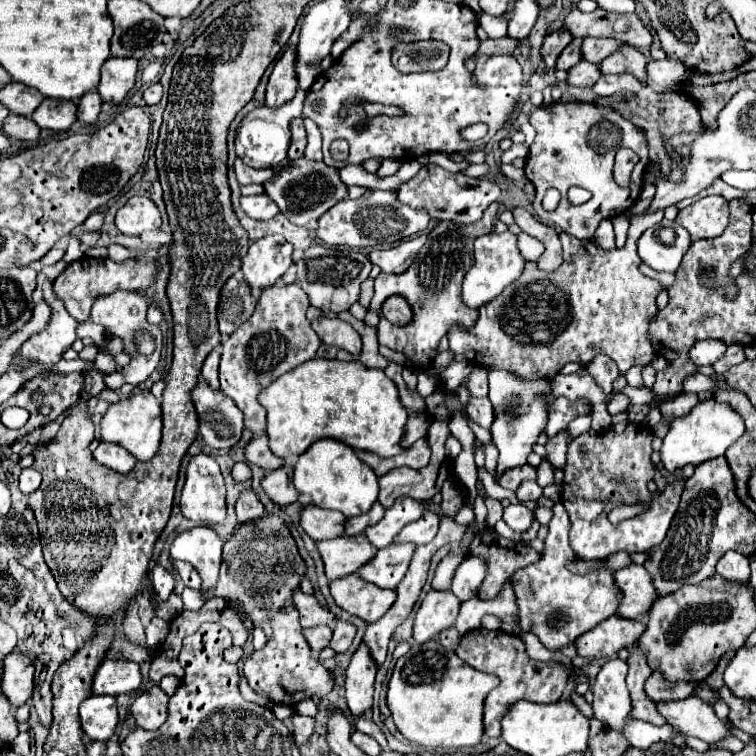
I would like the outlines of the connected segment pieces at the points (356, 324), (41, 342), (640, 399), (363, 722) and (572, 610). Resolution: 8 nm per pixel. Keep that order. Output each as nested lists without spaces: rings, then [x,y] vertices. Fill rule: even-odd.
[[[341,312],[339,314],[339,318],[341,320],[345,320],[345,322],[349,322],[357,332],[359,332],[359,336],[363,338],[363,350],[361,350],[361,354],[359,354],[359,360],[365,364],[365,366],[369,366],[369,368],[385,368],[389,362],[379,354],[379,344],[377,344],[377,330],[375,328],[369,328],[365,322],[361,322],[361,320],[357,320],[357,318],[353,318],[349,312]]]
[[[43,278],[41,280],[43,296],[51,304],[53,314],[49,318],[47,330],[43,334],[31,336],[23,346],[19,348],[19,354],[25,362],[37,360],[41,366],[51,366],[61,360],[63,352],[71,348],[71,344],[77,340],[77,320],[67,314],[63,302],[59,302],[59,296],[53,292],[53,280]]]
[[[625,386],[623,390],[613,390],[609,396],[607,396],[607,404],[611,402],[611,398],[615,396],[615,394],[625,394],[627,398],[629,398],[629,406],[635,406],[635,404],[647,404],[647,400],[651,400],[651,392],[649,392],[649,388],[633,388],[633,386]]]
[[[361,716],[361,718],[357,720],[357,730],[361,730],[361,732],[369,734],[371,738],[375,738],[383,750],[387,748],[387,740],[385,740],[385,734],[383,734],[383,732],[377,728],[377,724],[375,724],[371,718],[363,718],[363,716]]]
[[[559,500],[553,506],[553,518],[549,522],[549,534],[545,538],[545,550],[541,554],[541,560],[515,572],[521,630],[533,632],[549,650],[559,650],[561,646],[575,642],[577,636],[595,628],[599,622],[615,614],[621,600],[619,590],[613,582],[613,570],[601,568],[579,576],[567,570],[567,564],[575,558],[577,556],[569,546],[567,510]]]

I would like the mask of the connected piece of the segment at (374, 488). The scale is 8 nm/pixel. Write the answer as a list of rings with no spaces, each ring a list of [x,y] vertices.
[[[329,438],[313,442],[299,456],[299,460],[295,464],[295,472],[293,472],[293,486],[301,494],[311,496],[315,506],[339,510],[347,518],[369,512],[379,494],[375,472],[357,458],[357,454],[351,446],[337,442],[337,440],[329,440]]]

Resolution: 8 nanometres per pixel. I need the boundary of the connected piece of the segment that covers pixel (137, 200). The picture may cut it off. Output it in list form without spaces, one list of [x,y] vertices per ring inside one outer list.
[[[133,196],[127,200],[123,208],[119,208],[115,216],[115,224],[119,232],[127,236],[139,236],[141,232],[161,228],[161,214],[151,198]]]

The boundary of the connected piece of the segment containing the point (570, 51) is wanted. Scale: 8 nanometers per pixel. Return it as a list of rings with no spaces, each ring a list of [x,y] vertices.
[[[575,38],[571,40],[571,44],[561,52],[561,56],[557,58],[557,68],[559,70],[569,70],[573,68],[577,62],[581,62],[581,52],[579,52],[579,46],[581,46],[581,38]]]

